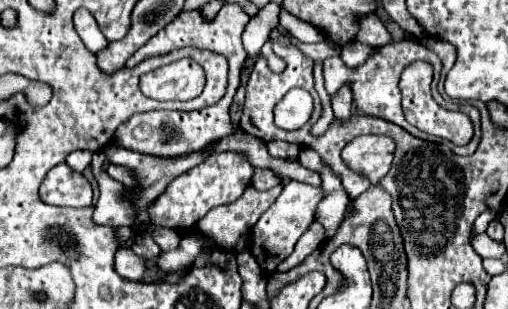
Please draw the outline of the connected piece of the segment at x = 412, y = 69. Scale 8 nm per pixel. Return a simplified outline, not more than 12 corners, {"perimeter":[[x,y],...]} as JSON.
{"perimeter":[[412,62],[400,74],[406,120],[456,146],[474,128],[464,112],[436,104],[432,64]]}

